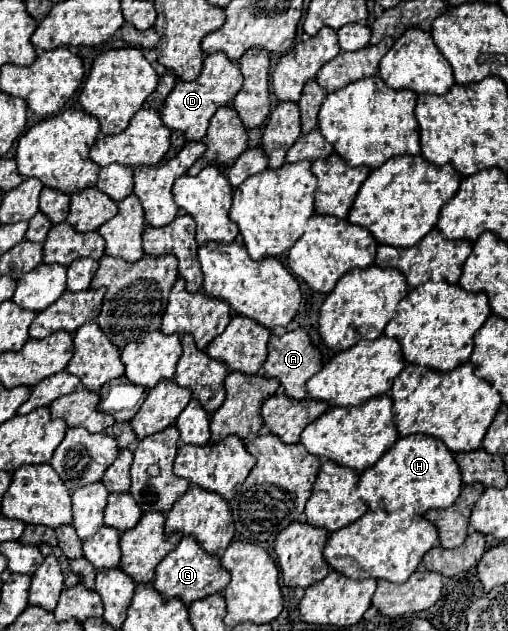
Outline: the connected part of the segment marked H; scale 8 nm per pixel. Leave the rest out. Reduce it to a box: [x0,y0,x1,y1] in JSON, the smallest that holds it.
[359,435,461,515]

